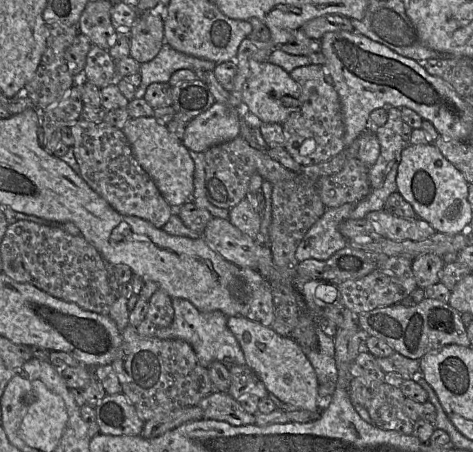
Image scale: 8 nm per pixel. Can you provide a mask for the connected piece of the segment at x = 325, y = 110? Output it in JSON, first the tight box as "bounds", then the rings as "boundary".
{"bounds":[282,64,345,166],"boundary":[[[310,64],[297,67],[290,73],[300,88],[299,105],[282,123],[285,136],[284,149],[301,166],[315,165],[330,160],[345,147],[344,121],[339,95],[325,80],[325,68]]]}

